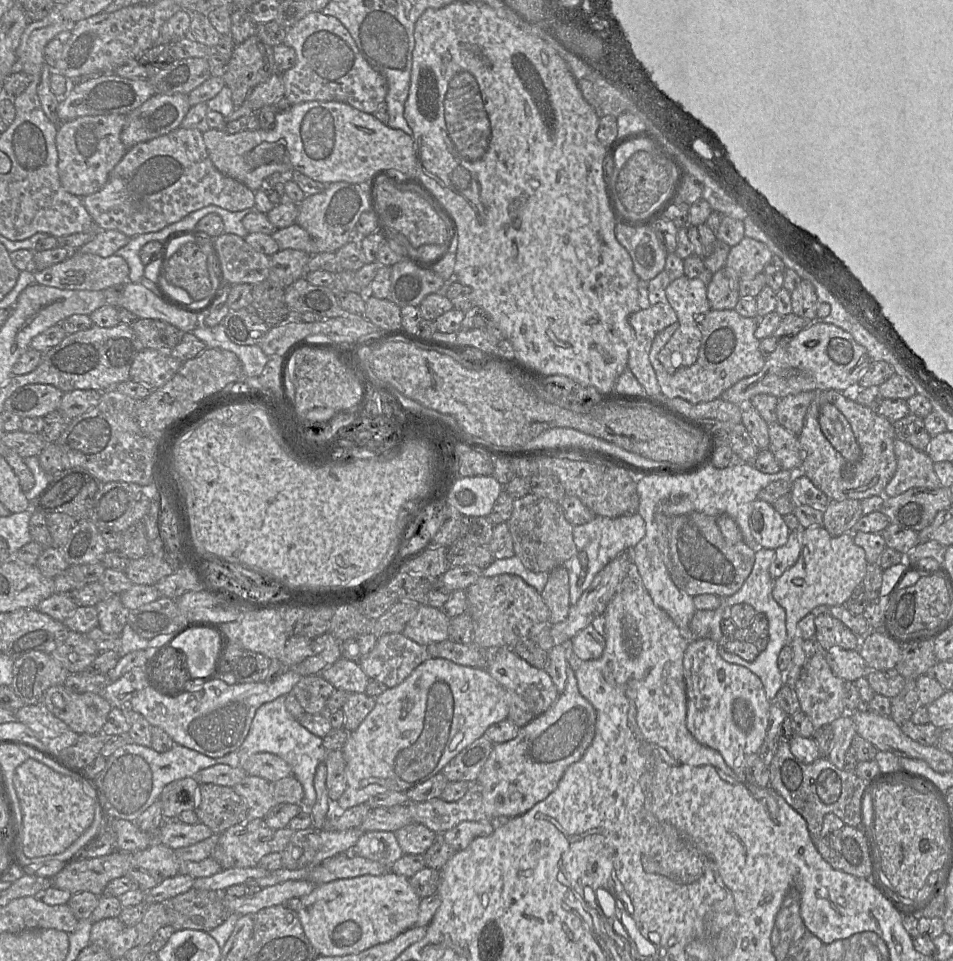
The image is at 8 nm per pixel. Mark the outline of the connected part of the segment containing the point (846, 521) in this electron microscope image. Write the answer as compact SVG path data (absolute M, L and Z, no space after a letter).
M830 500L824 509L822 526L834 537L852 533L862 516L861 500Z

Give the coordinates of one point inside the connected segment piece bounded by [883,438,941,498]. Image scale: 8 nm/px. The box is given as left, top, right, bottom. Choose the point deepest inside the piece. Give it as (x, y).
(915, 469)

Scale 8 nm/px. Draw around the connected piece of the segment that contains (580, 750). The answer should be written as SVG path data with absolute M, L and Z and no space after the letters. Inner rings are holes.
M571 641L565 642L562 646L568 662L565 689L546 712L520 728L514 739L494 745L476 781L472 783L478 785L484 811L493 820L492 822L497 823L522 815L544 800L557 788L566 769L582 758L594 738L597 713L592 704L580 694L575 676L580 661L573 654Z

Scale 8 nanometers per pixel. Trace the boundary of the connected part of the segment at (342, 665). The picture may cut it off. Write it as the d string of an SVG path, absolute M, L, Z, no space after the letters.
M341 657L321 672L335 689L348 693L364 693L370 678L362 670L358 662Z

